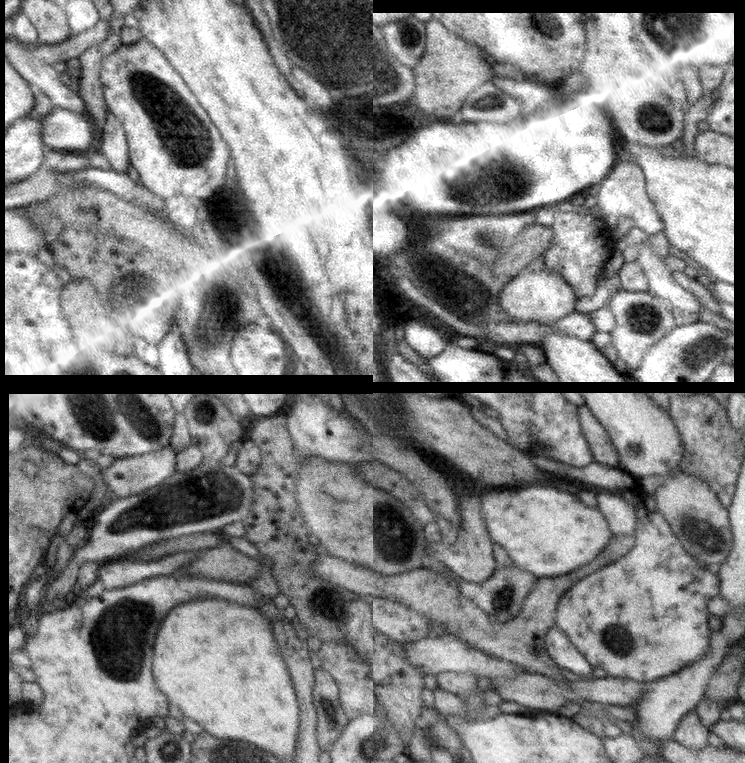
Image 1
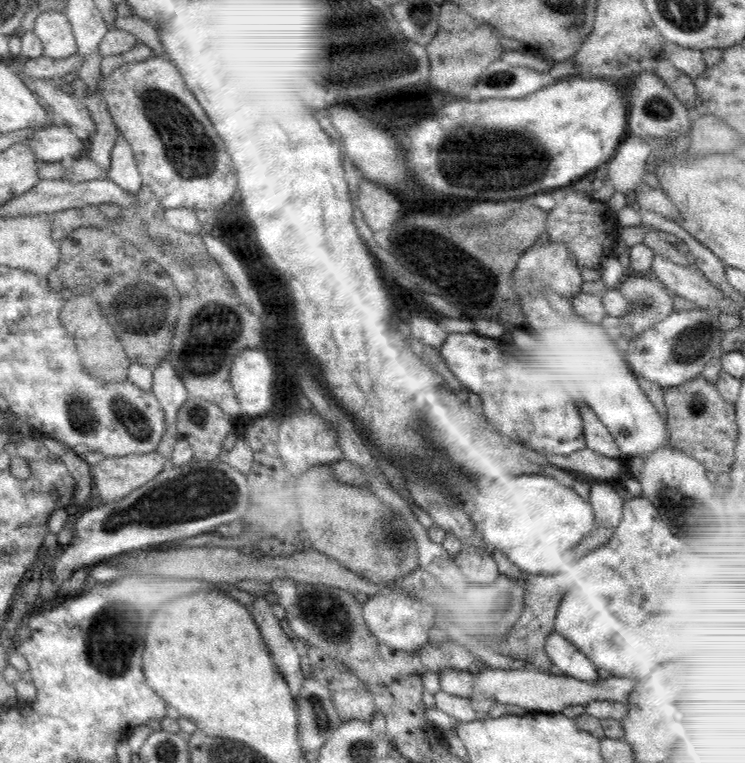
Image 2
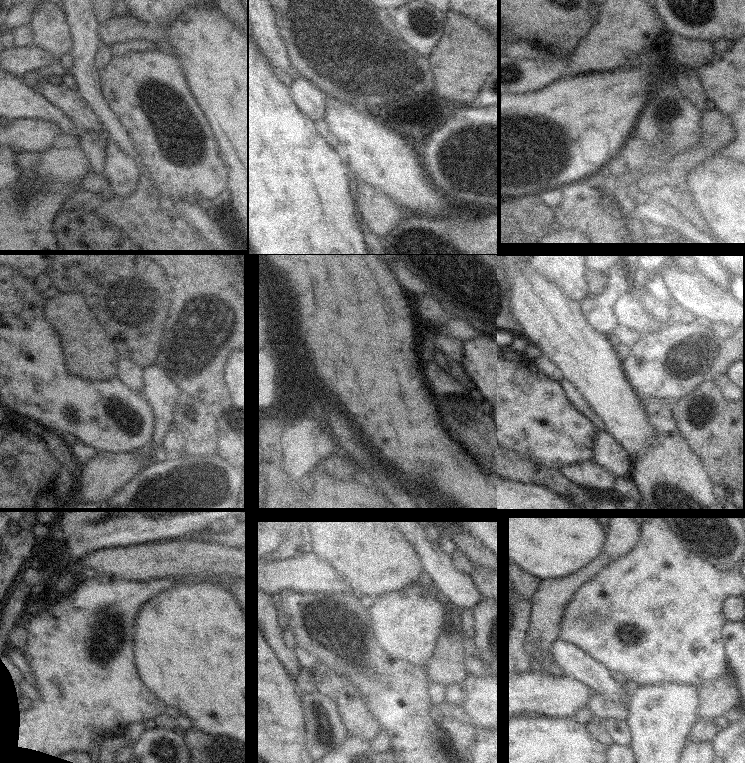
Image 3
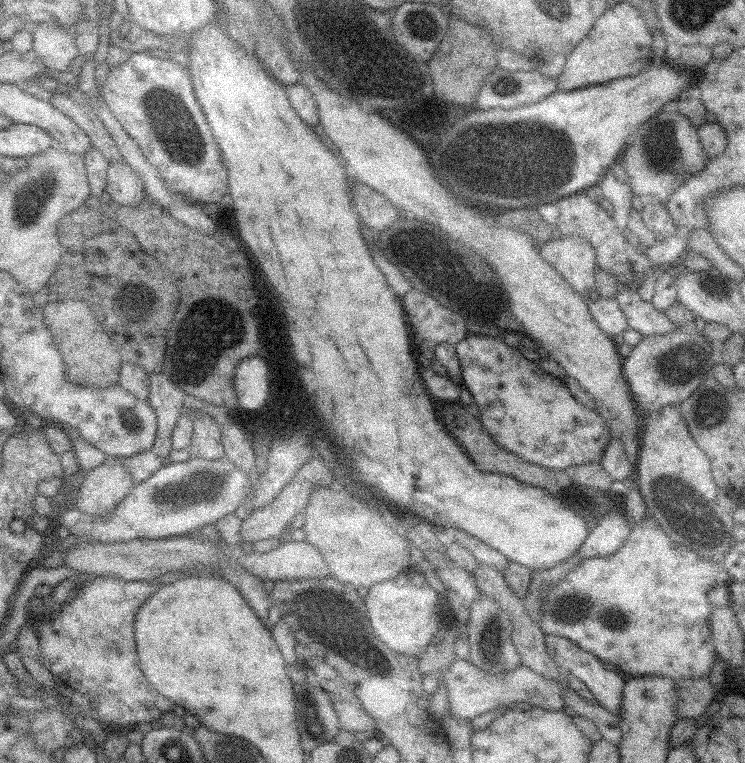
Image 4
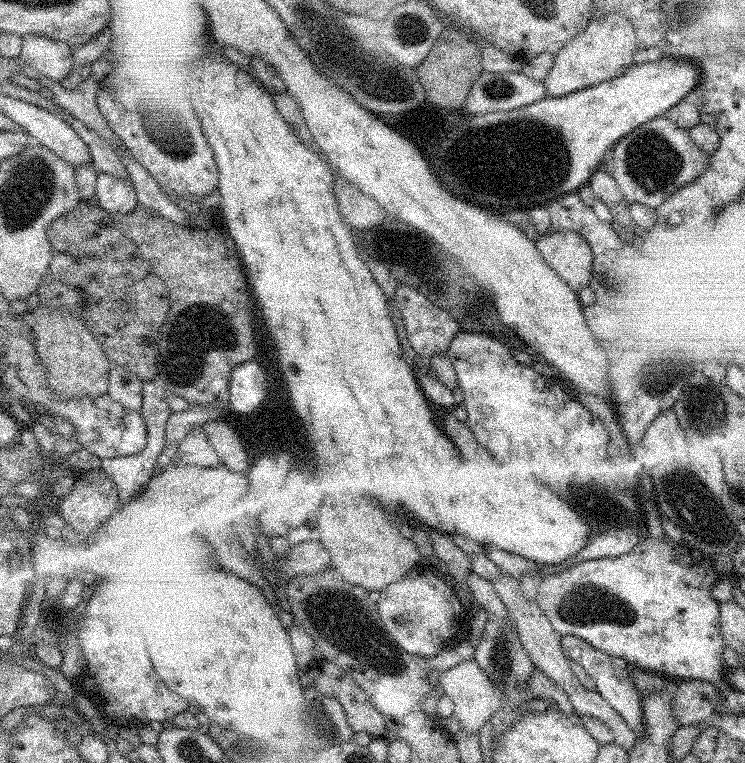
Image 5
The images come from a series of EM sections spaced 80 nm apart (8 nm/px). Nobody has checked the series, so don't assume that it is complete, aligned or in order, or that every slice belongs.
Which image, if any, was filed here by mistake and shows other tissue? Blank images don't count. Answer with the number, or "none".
none

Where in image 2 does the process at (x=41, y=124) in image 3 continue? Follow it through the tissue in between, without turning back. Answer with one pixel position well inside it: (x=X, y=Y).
(x=58, y=143)

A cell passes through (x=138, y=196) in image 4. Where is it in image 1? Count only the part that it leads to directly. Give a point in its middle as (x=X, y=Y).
(x=114, y=147)

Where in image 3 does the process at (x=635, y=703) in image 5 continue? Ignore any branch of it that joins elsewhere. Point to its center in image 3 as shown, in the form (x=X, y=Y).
(x=575, y=663)

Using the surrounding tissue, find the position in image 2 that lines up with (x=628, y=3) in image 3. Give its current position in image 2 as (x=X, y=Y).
(x=619, y=8)

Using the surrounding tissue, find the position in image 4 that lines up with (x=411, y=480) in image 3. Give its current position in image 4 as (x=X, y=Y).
(x=401, y=481)

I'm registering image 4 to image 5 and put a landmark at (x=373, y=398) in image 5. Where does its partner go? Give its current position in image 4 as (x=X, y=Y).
(x=383, y=396)

